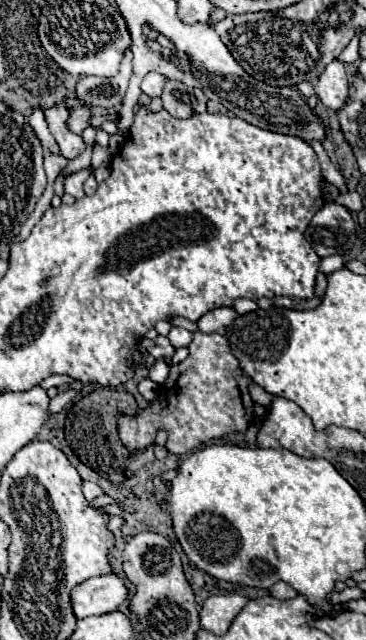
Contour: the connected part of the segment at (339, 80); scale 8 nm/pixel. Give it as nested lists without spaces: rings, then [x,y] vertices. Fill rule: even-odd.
[[[334,60],[326,66],[326,70],[320,74],[318,82],[314,84],[314,92],[320,98],[320,102],[332,110],[340,110],[348,100],[348,76],[344,70],[344,64],[340,60]]]

